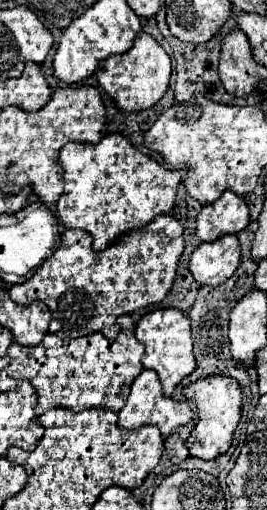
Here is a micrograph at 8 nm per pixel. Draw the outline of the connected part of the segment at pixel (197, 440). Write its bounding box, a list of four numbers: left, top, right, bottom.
[184,375,242,459]

